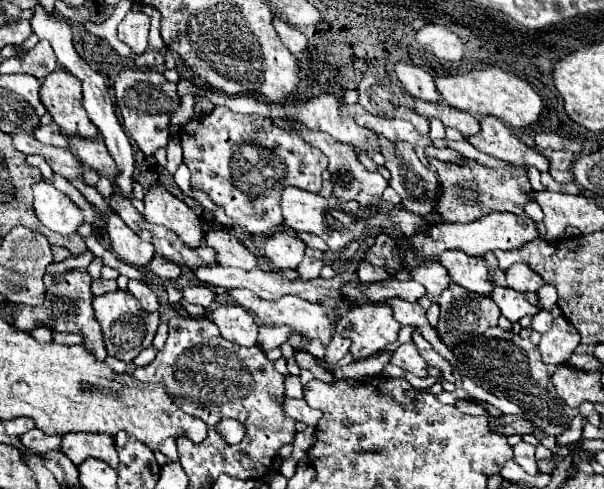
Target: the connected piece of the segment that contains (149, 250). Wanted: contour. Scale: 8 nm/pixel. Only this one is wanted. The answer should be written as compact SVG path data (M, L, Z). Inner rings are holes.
M111 213L107 219L107 233L117 257L133 267L147 267L155 257L155 247L151 243L141 241L117 215Z

